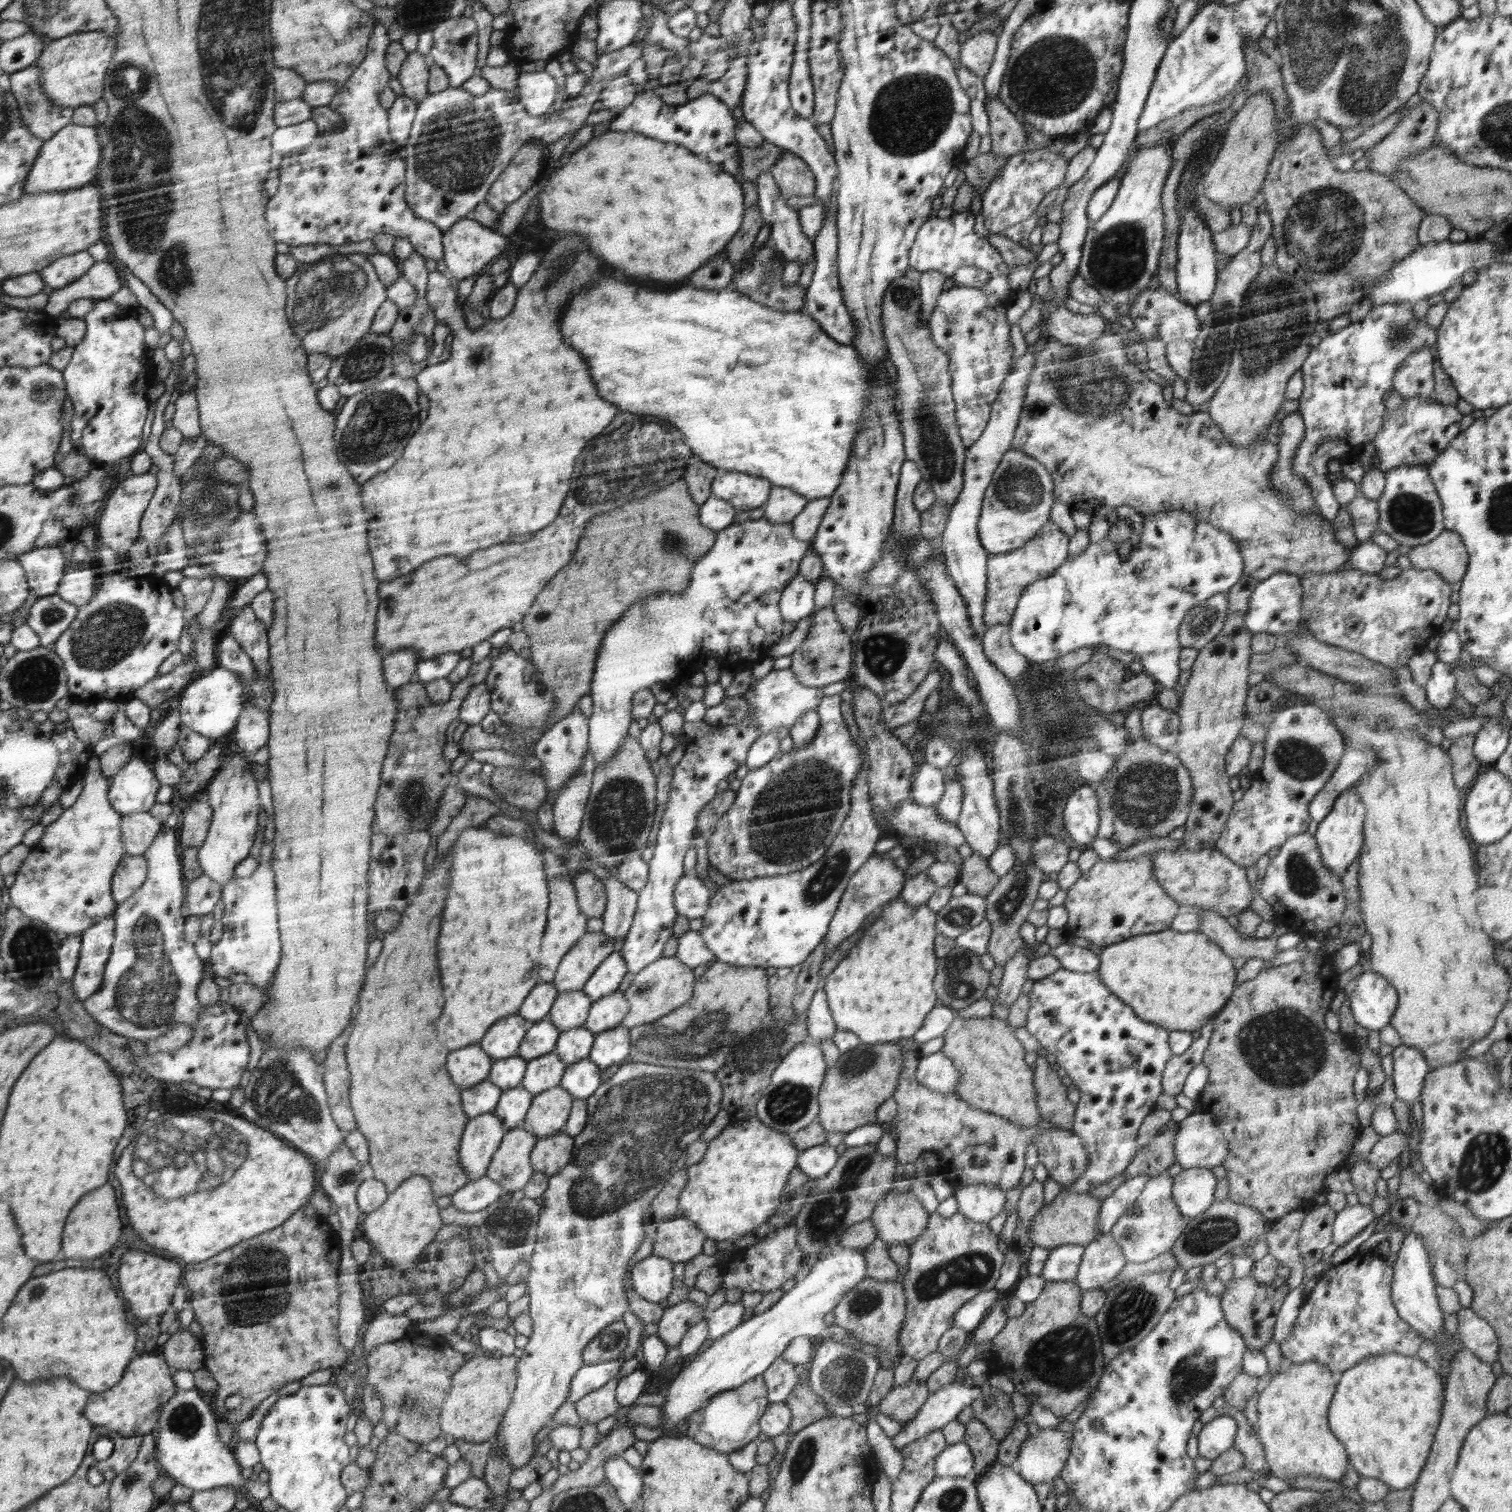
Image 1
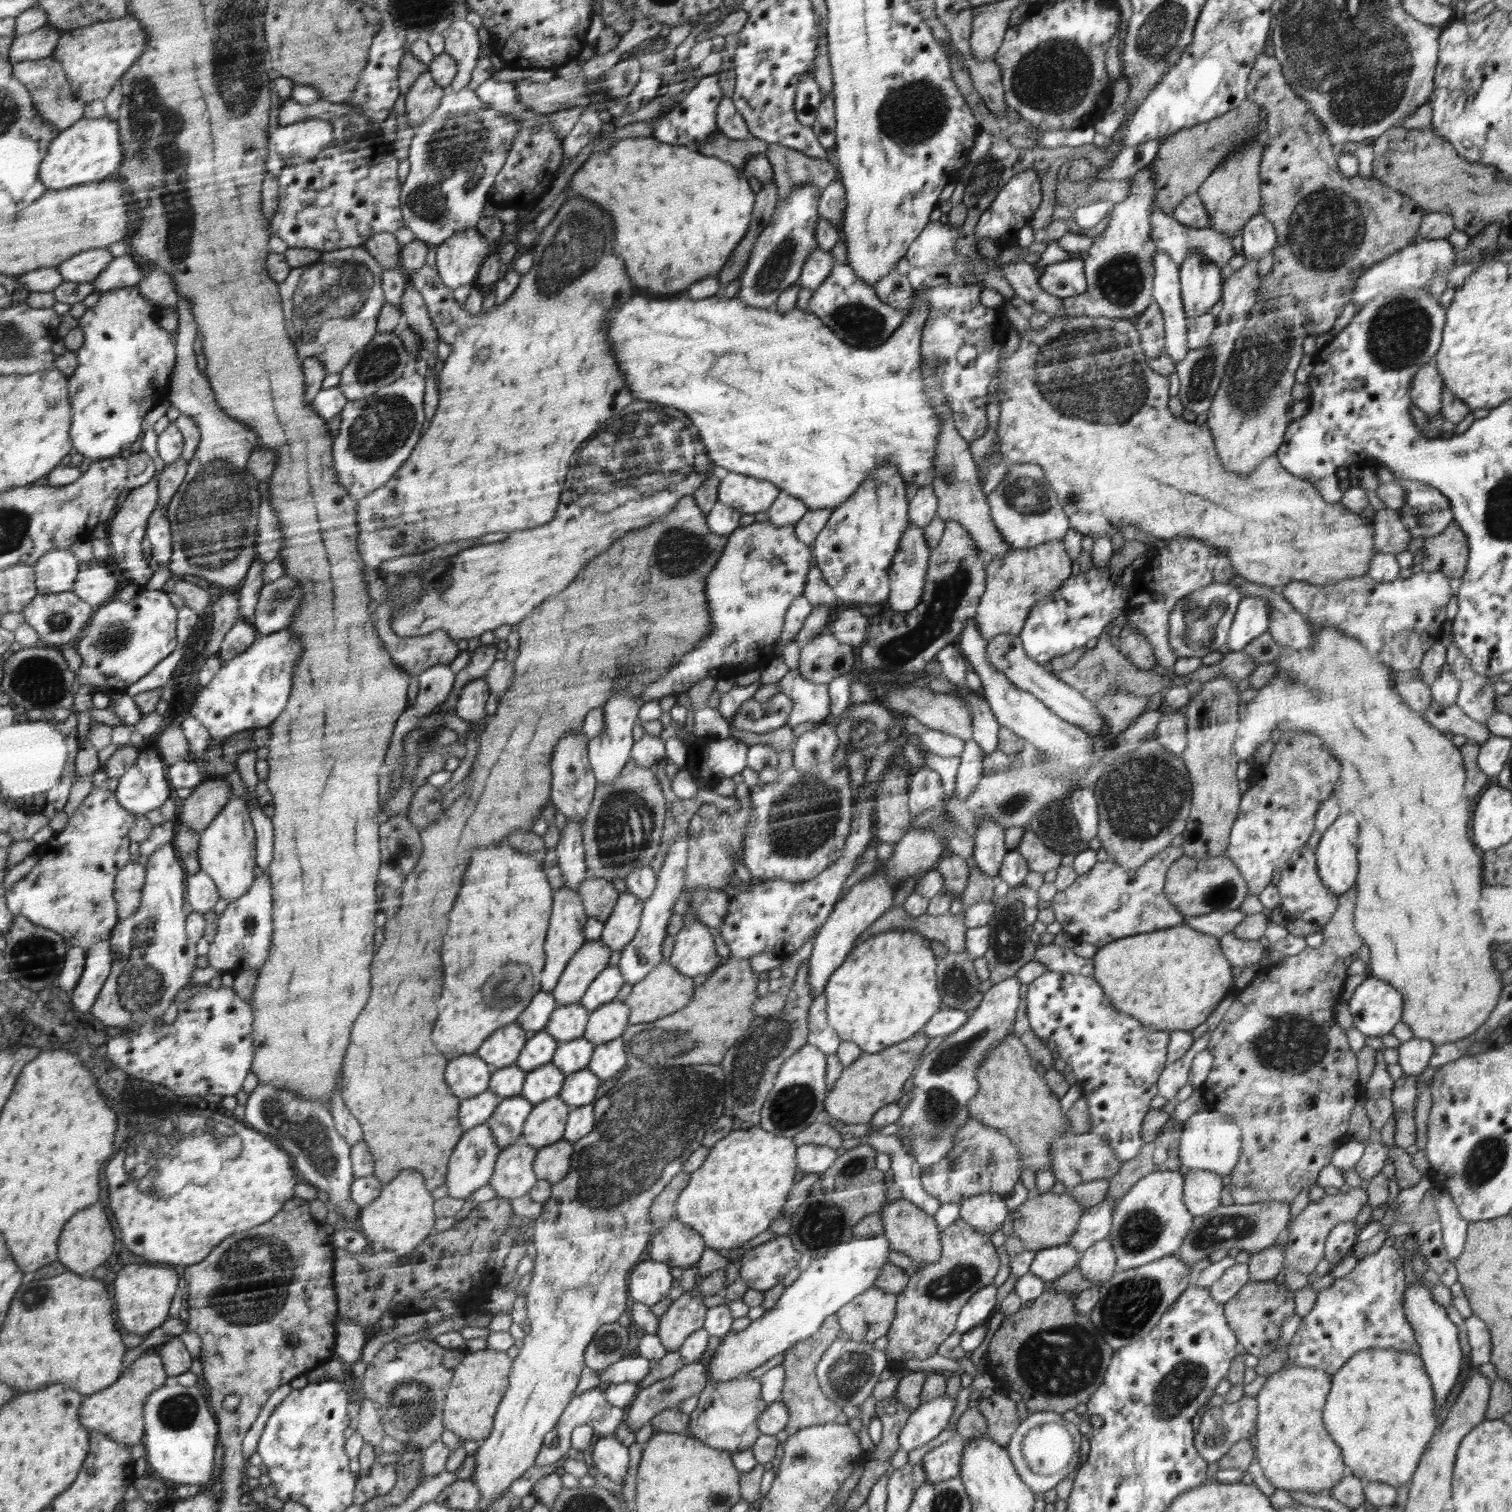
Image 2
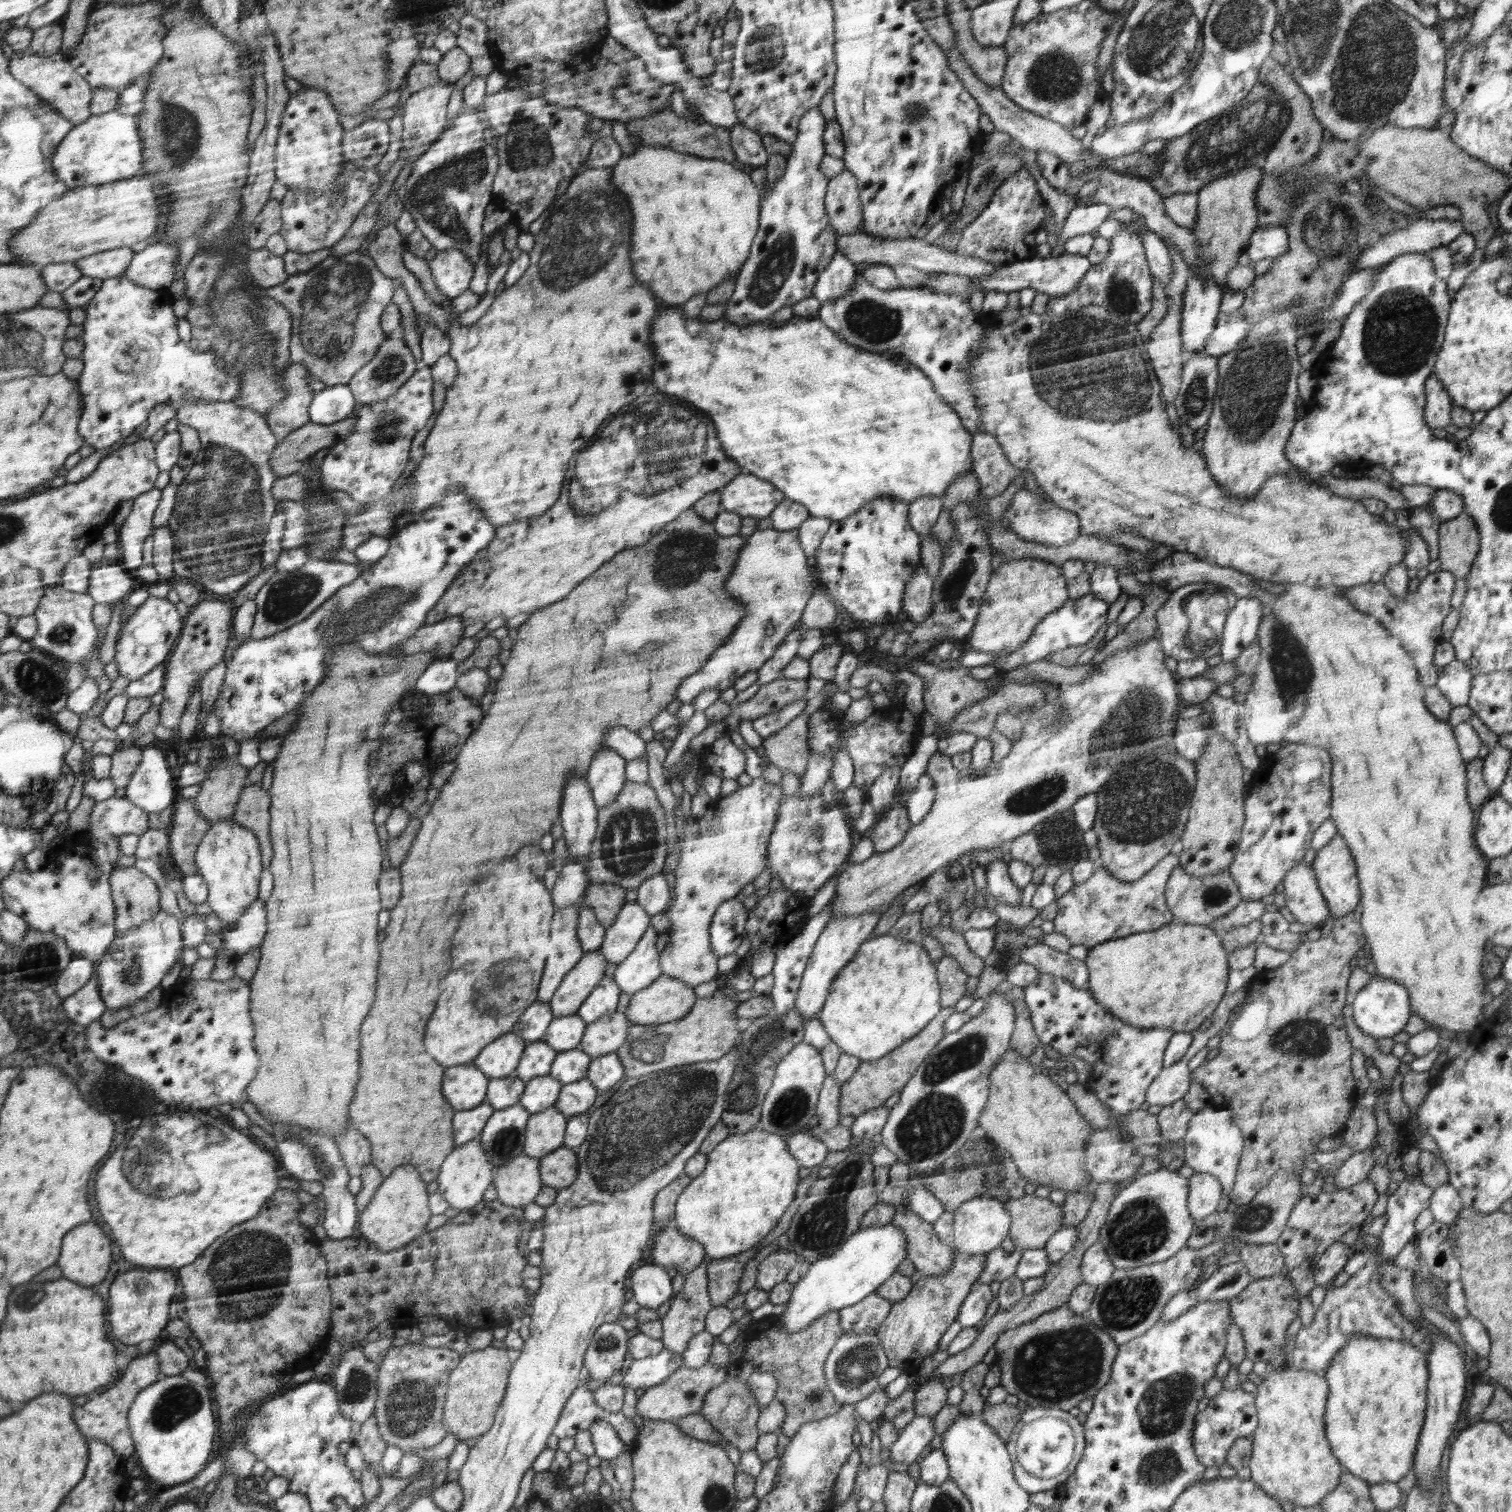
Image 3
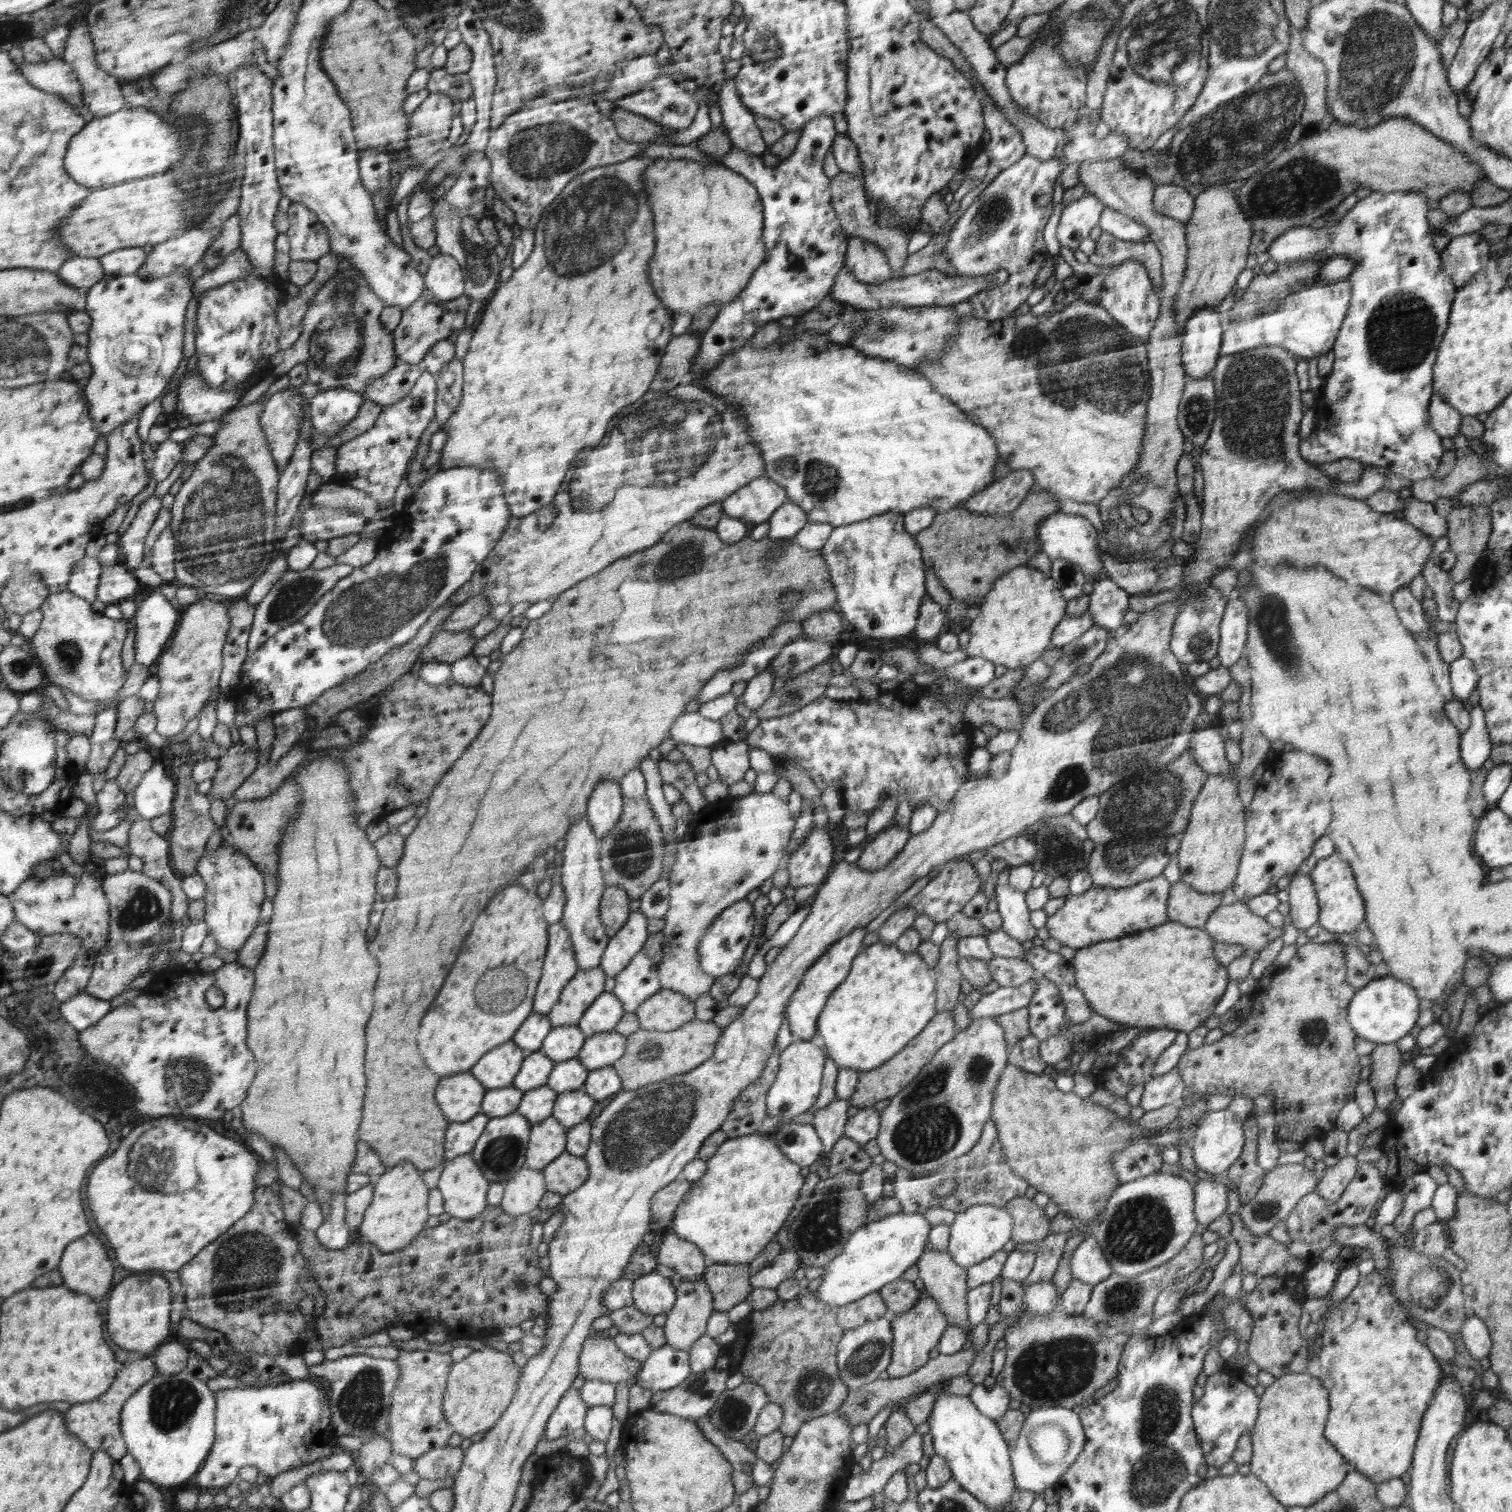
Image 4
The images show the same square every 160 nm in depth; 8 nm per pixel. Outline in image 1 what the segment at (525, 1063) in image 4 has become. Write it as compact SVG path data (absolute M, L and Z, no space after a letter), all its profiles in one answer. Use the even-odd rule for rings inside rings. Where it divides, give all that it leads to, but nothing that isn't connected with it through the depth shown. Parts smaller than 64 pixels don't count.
M544 1018L526 1031L522 1042L520 1042L518 1056L524 1060L538 1059L542 1055L548 1055L549 1051L556 1050L557 1040L561 1036L561 1030L553 1021Z

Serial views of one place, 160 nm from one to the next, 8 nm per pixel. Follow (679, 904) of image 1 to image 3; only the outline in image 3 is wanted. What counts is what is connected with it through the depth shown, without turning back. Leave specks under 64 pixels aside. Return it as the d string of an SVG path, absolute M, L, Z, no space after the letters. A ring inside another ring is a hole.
M737 897L725 900L717 908L709 933L712 937L713 951L719 959L730 955L730 952L735 952L744 940L746 918L749 918L748 908Z

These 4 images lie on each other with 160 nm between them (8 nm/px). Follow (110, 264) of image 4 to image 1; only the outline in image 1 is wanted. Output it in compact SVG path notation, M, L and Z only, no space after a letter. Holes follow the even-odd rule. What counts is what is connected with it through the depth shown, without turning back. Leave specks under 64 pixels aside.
M83 250L82 252L69 254L68 256L64 256L64 258L60 258L52 266L48 266L48 268L41 272L47 286L61 289L76 282L76 280L80 280L96 264L96 258L88 250Z

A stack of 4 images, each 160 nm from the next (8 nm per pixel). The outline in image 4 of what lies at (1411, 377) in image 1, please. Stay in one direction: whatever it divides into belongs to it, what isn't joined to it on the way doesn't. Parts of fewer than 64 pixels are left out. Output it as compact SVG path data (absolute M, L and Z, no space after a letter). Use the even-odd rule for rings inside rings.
M1432 393L1428 410L1431 427L1441 437L1453 437L1460 428L1462 415L1446 401L1441 395Z

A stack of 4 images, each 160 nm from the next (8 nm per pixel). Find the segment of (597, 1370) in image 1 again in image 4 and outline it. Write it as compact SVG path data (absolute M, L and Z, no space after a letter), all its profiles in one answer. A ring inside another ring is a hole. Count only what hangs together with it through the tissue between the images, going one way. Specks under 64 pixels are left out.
M664 1345L643 1361L637 1384L655 1393L677 1387L690 1373L689 1351Z

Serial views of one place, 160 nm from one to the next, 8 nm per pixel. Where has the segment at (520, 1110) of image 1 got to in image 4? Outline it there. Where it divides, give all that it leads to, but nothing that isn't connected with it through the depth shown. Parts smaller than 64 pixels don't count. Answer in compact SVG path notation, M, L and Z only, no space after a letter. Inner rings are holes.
M514 1111L512 1115L489 1119L488 1126L485 1127L471 1152L481 1172L489 1179L489 1184L501 1184L505 1187L507 1181L522 1170L524 1154L528 1148L528 1130L530 1130L528 1121L517 1111Z

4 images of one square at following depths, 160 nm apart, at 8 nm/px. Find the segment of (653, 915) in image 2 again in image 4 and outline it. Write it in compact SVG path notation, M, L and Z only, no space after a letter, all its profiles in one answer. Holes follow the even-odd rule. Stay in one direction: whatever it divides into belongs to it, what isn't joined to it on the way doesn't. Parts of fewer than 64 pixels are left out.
M643 948L629 966L615 976L613 993L623 1004L625 1012L636 1012L642 1003L660 990L660 977Z

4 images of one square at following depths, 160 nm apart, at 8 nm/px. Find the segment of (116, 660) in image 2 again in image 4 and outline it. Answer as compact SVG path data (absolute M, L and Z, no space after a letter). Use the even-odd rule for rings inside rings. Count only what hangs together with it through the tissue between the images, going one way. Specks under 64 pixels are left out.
M158 589L137 605L134 619L136 664L153 668L170 643L179 615Z

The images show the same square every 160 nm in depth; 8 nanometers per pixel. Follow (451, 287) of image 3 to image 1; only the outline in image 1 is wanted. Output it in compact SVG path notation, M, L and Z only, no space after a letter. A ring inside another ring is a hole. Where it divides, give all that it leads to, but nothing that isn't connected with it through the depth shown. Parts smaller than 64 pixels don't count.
M473 218L470 220L460 219L449 231L441 234L444 241L444 263L450 271L451 277L462 280L463 278L478 274L478 270L488 264L490 260L494 260L496 256L500 256L510 240L506 240L504 236L500 236L496 231L493 231L486 226L482 226Z

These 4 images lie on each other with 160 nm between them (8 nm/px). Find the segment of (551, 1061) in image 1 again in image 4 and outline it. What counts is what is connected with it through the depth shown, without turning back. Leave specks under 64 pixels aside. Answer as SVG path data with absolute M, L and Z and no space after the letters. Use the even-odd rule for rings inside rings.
M548 1085L526 1091L525 1098L521 1100L517 1112L525 1116L530 1124L541 1123L553 1114L554 1103L559 1094Z

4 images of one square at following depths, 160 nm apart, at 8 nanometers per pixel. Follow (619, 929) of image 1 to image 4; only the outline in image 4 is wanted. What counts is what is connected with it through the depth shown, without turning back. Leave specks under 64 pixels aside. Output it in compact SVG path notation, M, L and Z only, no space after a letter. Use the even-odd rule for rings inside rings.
M634 911L625 926L609 940L600 964L606 976L615 978L637 957L650 934L648 919L642 911Z

